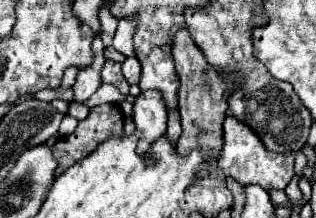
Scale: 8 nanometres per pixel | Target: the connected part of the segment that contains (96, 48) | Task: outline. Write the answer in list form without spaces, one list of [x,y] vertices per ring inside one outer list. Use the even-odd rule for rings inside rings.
[[[100,32],[92,41],[92,52],[94,52],[94,60],[88,68],[80,70],[76,76],[76,84],[74,84],[74,96],[76,102],[86,102],[100,86],[102,86],[102,76],[100,70],[104,66],[104,58],[102,58],[102,50],[104,44],[101,39],[102,33]]]

